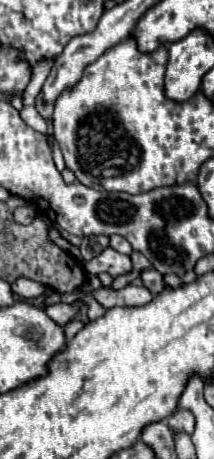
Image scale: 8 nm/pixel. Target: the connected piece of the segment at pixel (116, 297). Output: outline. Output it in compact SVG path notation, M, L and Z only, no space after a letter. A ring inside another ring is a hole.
M126 285L120 291L112 291L112 289L102 287L102 289L94 291L92 295L106 309L110 309L110 307L140 307L140 305L146 305L154 299L154 295L142 285Z

